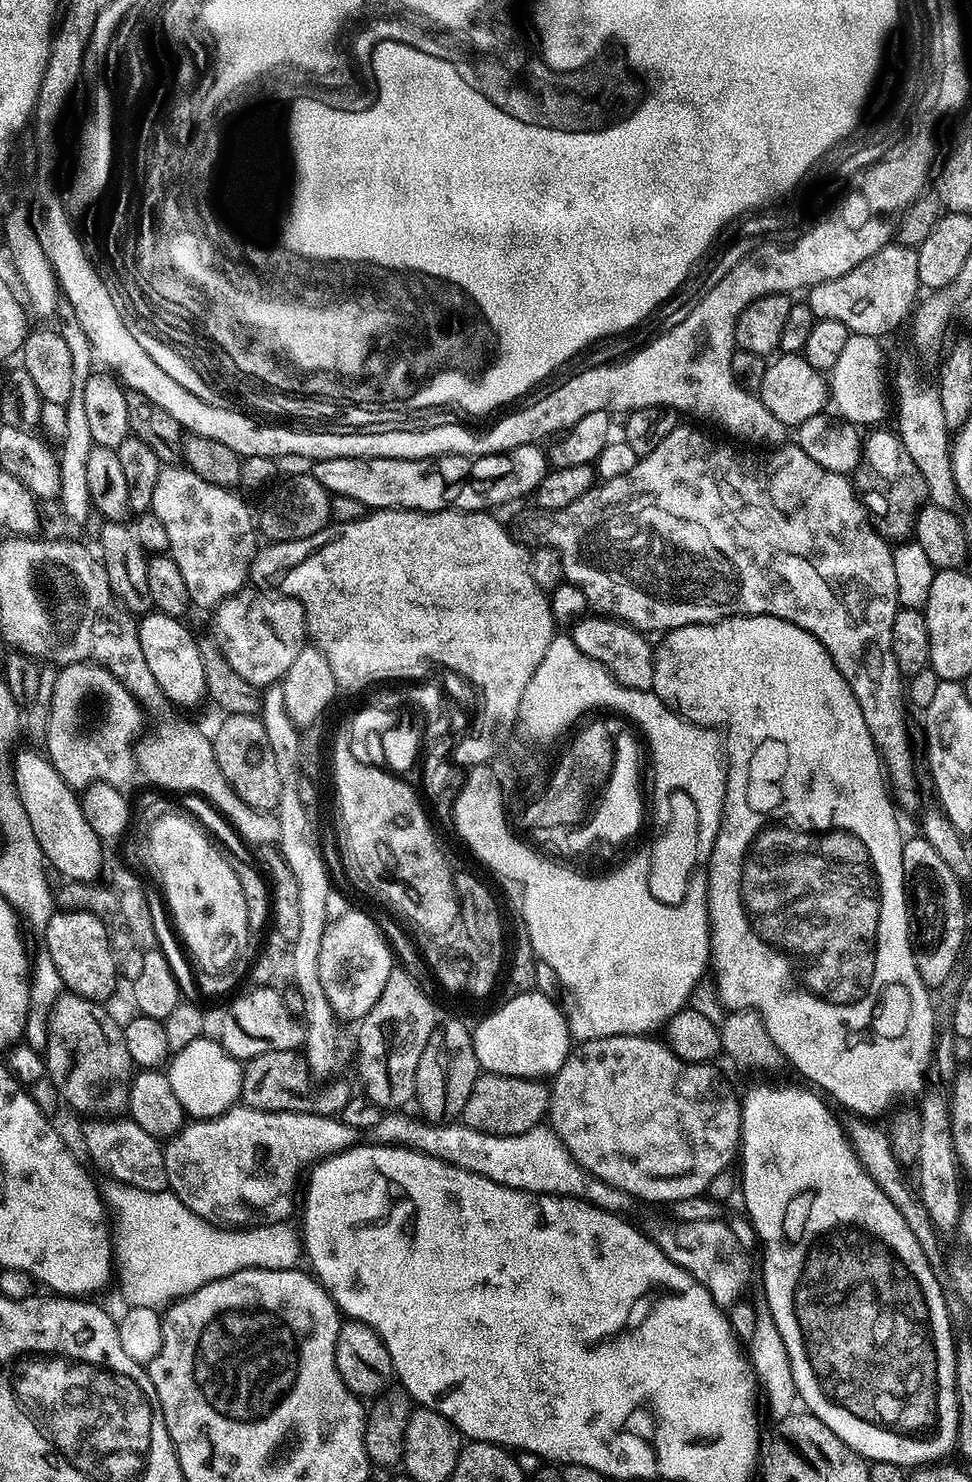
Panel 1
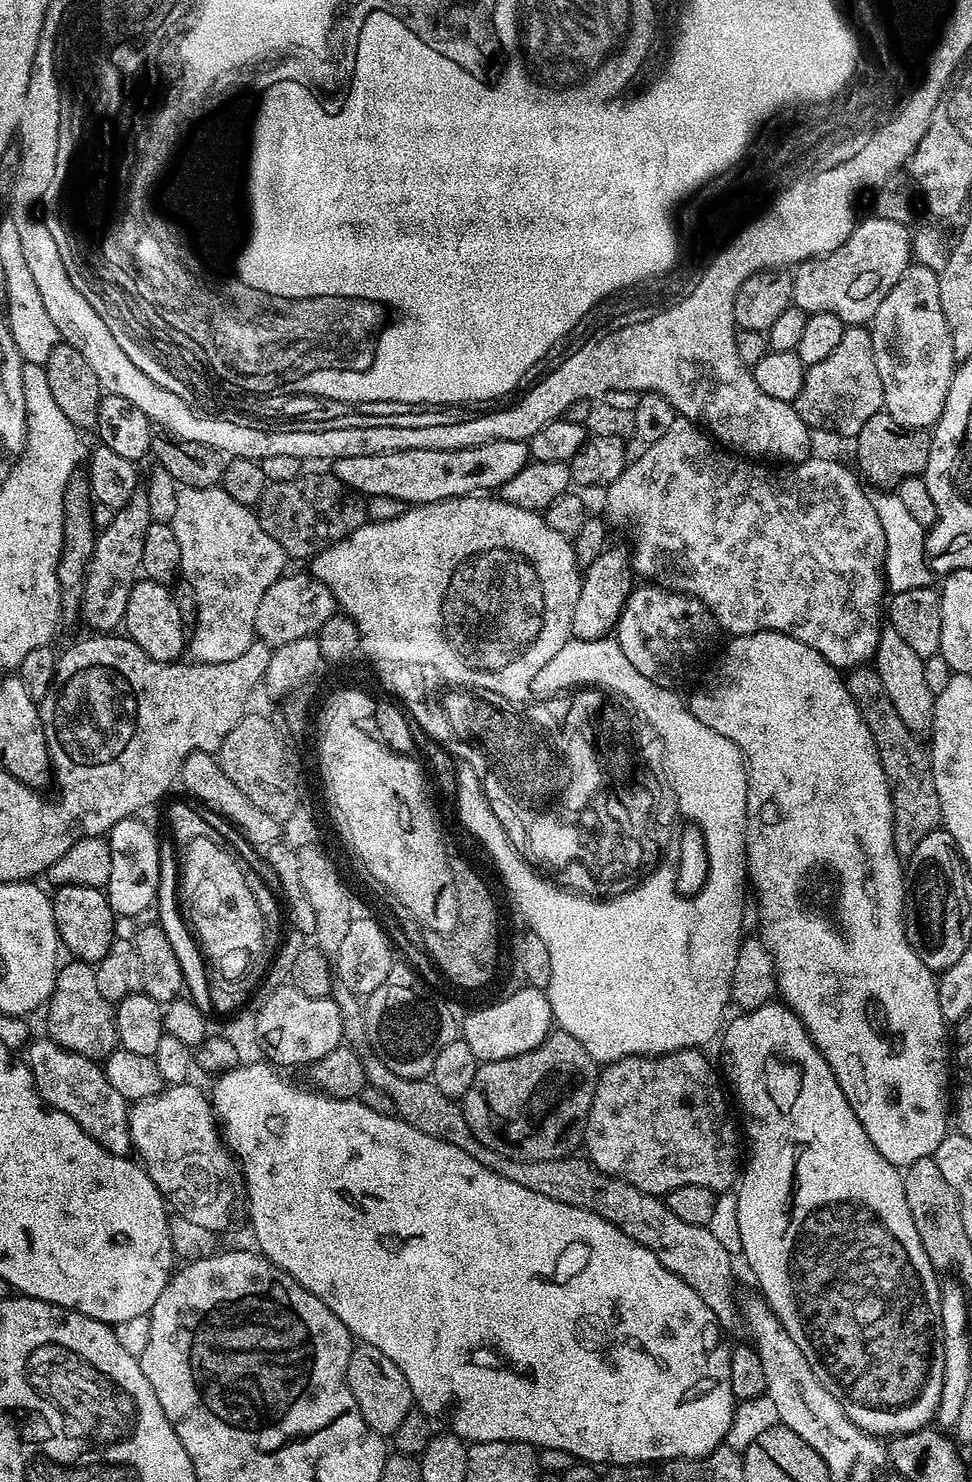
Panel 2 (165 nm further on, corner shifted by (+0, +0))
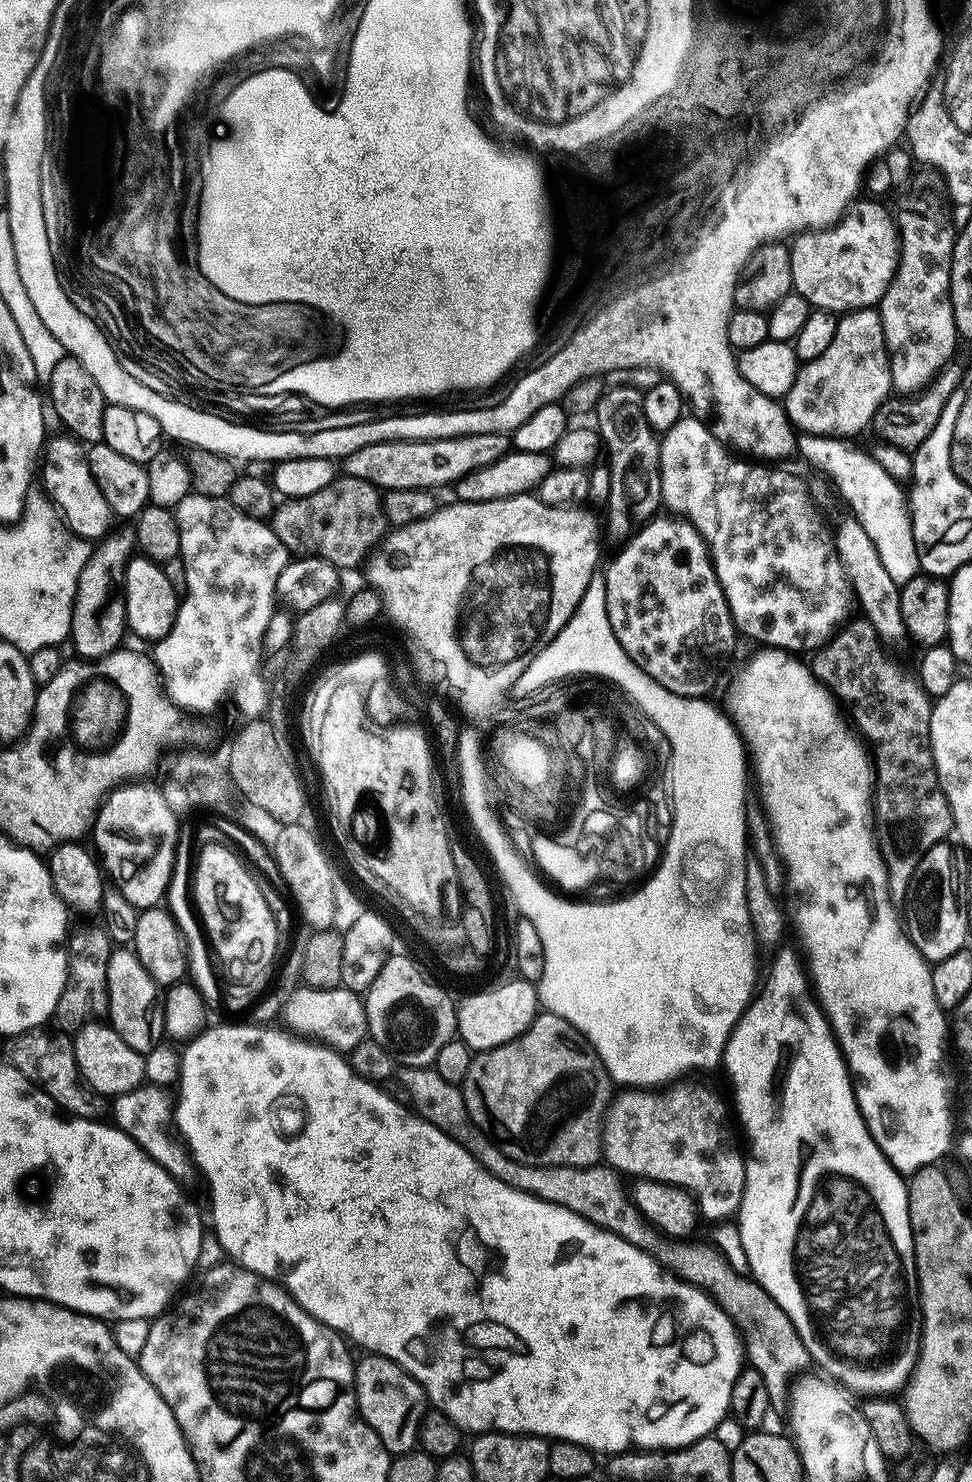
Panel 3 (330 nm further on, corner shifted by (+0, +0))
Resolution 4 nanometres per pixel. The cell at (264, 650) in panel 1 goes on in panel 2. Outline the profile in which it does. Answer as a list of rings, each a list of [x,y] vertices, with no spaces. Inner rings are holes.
[[[307,571],[291,572],[279,576],[274,586],[262,594],[262,602],[258,602],[258,614],[254,618],[256,636],[269,646],[319,633],[320,627],[338,612],[334,594],[323,582]]]

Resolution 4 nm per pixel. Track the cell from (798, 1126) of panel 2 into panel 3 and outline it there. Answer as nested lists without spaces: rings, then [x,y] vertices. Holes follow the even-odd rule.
[[[777,947],[772,956],[772,965],[768,968],[768,977],[763,977],[762,987],[755,993],[748,1005],[747,1012],[736,1024],[730,1034],[728,1045],[724,1047],[722,1068],[728,1071],[728,1080],[732,1083],[732,1092],[736,1095],[734,1112],[744,1123],[748,1131],[748,1140],[752,1143],[752,1156],[747,1157],[744,1169],[746,1182],[738,1213],[738,1227],[742,1238],[742,1250],[746,1250],[746,1262],[751,1279],[761,1284],[786,1310],[786,1314],[794,1322],[804,1345],[813,1361],[816,1360],[825,1368],[833,1381],[839,1382],[845,1389],[853,1393],[860,1392],[867,1384],[874,1384],[882,1394],[891,1393],[892,1384],[902,1386],[907,1383],[908,1375],[915,1364],[918,1351],[918,1293],[916,1291],[916,1263],[914,1262],[914,1238],[910,1230],[910,1214],[908,1213],[908,1186],[905,1177],[897,1172],[896,1167],[882,1154],[882,1150],[874,1142],[870,1130],[860,1113],[856,1101],[856,1089],[848,1063],[840,1052],[836,1042],[836,1034],[824,1015],[813,989],[810,987],[810,976],[806,971],[805,961],[801,953],[792,948]]]

